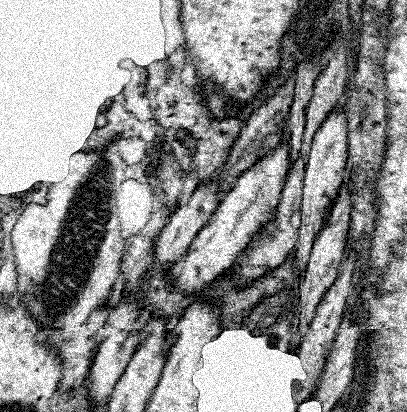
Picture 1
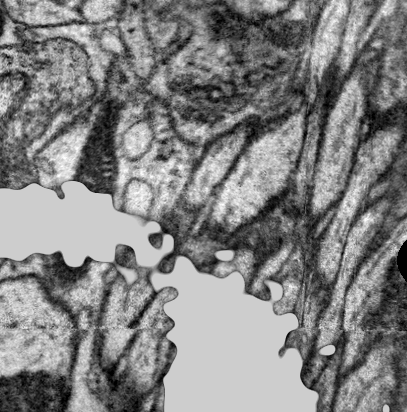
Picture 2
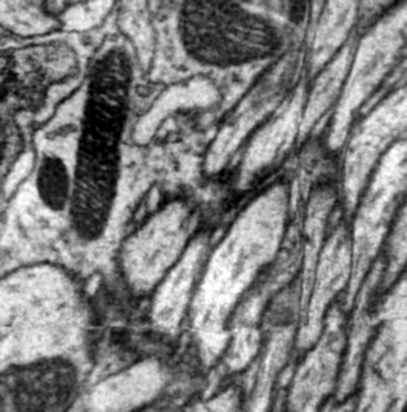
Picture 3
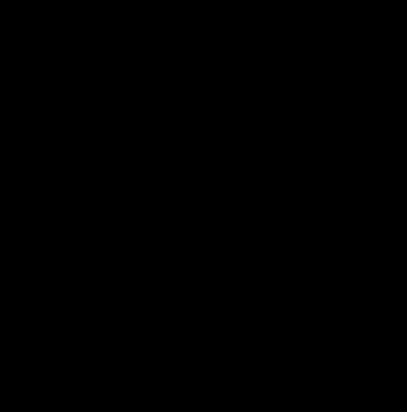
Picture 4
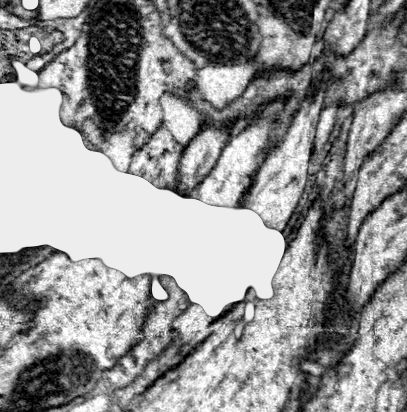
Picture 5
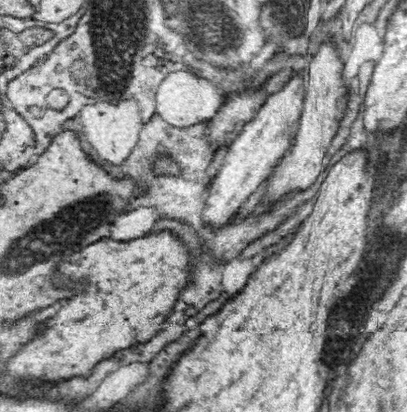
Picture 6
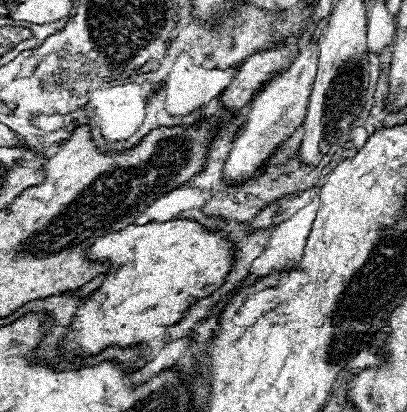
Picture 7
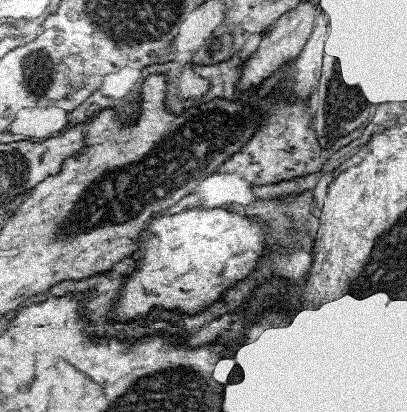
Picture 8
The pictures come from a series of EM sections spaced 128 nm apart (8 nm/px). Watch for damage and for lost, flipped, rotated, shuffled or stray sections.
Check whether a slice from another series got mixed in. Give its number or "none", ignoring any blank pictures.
none

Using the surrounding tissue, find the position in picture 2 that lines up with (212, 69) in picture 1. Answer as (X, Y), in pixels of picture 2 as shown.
(219, 67)

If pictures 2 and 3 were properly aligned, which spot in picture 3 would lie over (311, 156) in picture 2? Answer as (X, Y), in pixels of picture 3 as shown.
(299, 153)

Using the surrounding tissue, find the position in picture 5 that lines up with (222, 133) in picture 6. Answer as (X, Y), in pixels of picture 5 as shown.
(213, 132)

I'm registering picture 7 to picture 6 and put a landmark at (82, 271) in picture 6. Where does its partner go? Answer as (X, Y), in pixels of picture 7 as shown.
(80, 273)

